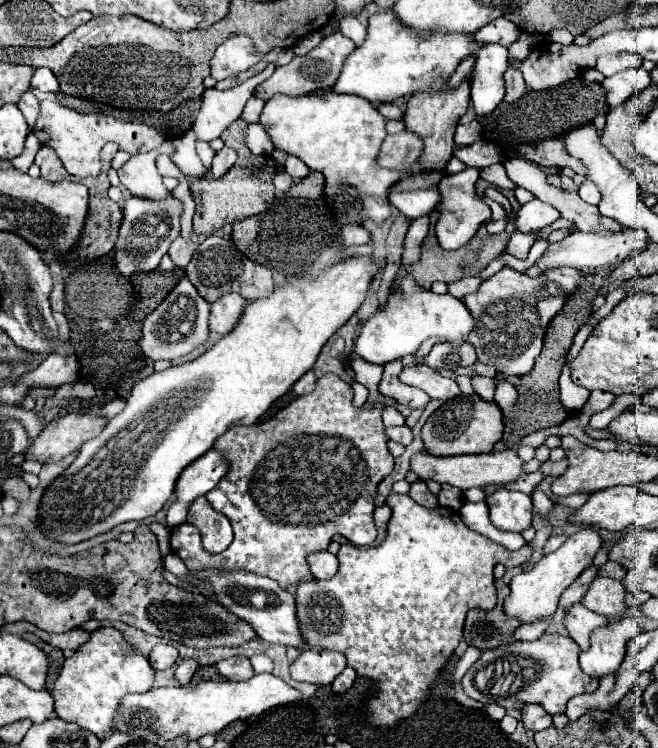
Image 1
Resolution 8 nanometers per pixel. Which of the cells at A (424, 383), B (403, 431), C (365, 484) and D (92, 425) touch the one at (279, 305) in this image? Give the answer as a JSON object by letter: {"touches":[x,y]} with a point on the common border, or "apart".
{"A":"apart","B":"apart","C":{"touches":[231,427]},"D":{"touches":[94,436]}}

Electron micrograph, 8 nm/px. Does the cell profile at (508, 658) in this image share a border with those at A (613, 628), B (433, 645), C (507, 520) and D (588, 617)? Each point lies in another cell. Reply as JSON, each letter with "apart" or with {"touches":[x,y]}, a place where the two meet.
{"A":{"touches":[582,668]},"B":"apart","C":"apart","D":{"touches":[575,642]}}

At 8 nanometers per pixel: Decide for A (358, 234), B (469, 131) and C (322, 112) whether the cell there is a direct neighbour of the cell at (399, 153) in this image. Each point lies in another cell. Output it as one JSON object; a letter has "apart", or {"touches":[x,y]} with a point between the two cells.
{"A":"apart","B":"apart","C":{"touches":[385,167]}}

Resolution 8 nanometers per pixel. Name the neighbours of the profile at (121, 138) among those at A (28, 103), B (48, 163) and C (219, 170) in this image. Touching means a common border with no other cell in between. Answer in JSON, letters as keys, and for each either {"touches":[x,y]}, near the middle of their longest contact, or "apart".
{"A":{"touches":[38,115]},"B":{"touches":[60,160]},"C":"apart"}

